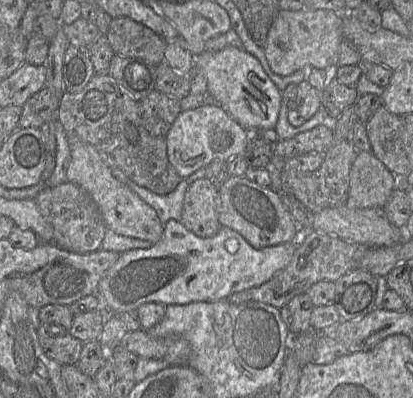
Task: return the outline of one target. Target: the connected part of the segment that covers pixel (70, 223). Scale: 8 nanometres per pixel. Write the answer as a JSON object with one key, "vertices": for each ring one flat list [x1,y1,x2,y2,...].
{"vertices":[[67,181,55,187,44,188,35,200,40,213,53,228,53,244,78,254,101,249,107,227,96,203,82,187]]}

